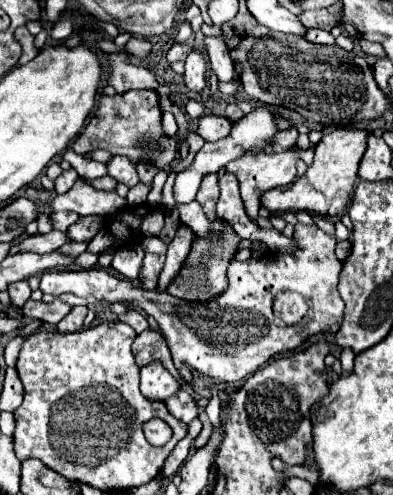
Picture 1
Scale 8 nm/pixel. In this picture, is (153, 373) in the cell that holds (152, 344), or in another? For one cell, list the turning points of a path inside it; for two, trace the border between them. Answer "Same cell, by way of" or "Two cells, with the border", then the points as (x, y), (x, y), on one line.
Two cells, with the border (140, 369), (155, 361), (161, 362), (162, 366), (181, 383)

